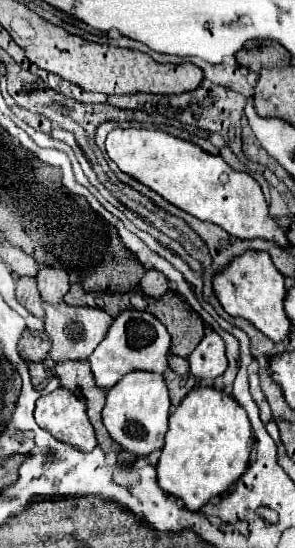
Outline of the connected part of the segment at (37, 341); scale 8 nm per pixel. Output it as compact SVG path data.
M26 330L18 346L20 346L20 356L26 362L44 362L50 352L50 338L46 332Z

